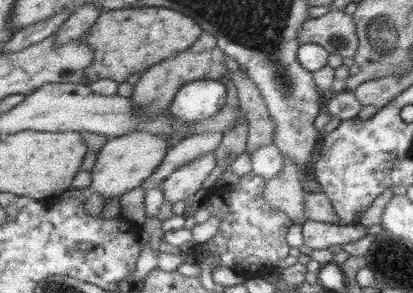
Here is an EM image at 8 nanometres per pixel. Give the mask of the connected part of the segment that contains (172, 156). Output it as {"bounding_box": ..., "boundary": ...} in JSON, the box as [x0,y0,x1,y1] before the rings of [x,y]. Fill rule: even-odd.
{"bounding_box":[142,132,223,192],"boundary":[[[205,132],[202,134],[188,135],[176,142],[167,150],[166,156],[160,165],[156,167],[156,172],[144,180],[142,189],[148,192],[158,185],[162,185],[165,178],[176,172],[180,166],[184,166],[201,156],[206,156],[220,146],[223,134],[221,132]]]}

